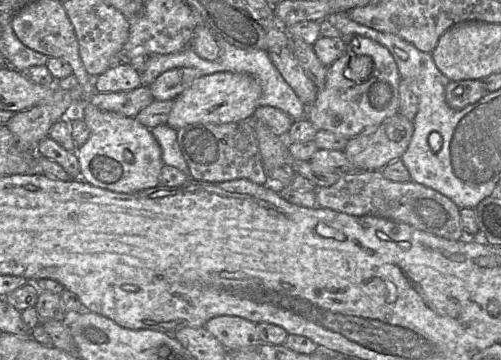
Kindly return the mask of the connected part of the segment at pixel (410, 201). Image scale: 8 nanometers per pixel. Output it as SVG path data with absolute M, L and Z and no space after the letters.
M381 170L359 171L340 175L336 183L316 190L317 205L353 216L372 215L407 223L419 230L449 240L466 236L461 226L460 208L447 196L414 182L395 182L385 178Z

